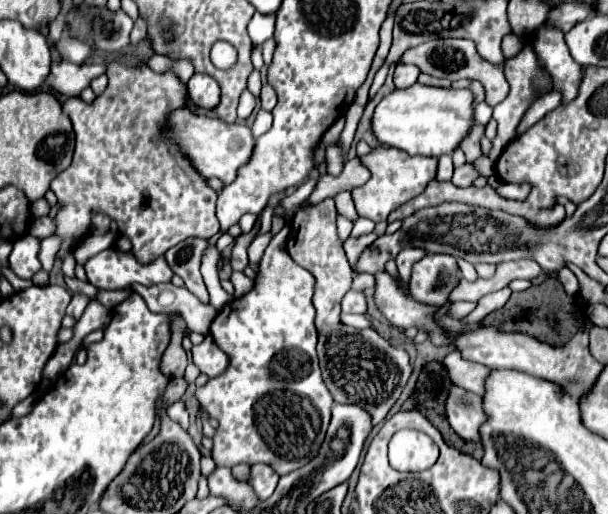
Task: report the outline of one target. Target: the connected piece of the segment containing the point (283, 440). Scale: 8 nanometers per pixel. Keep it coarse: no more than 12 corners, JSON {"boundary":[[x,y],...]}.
{"boundary":[[284,226],[210,335],[230,357],[196,389],[212,457],[284,475],[312,461],[334,399],[314,277]]}

